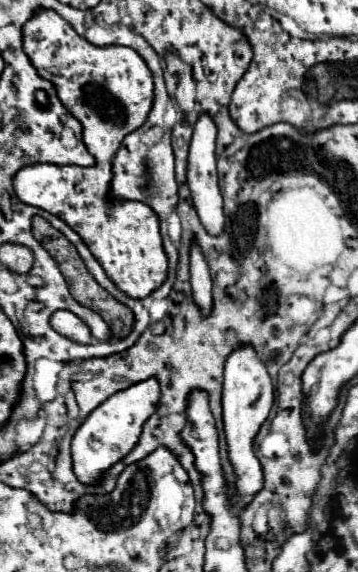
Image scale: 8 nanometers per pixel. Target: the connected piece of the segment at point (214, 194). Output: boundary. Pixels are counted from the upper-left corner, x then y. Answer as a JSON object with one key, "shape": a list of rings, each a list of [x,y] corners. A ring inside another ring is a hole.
{"shape":[[[208,113],[200,115],[200,119],[194,125],[194,135],[190,141],[190,153],[188,153],[188,187],[192,193],[194,207],[198,211],[198,217],[206,231],[210,235],[220,235],[224,229],[224,213],[222,213],[222,193],[218,187],[218,173],[216,173],[216,125]]]}

